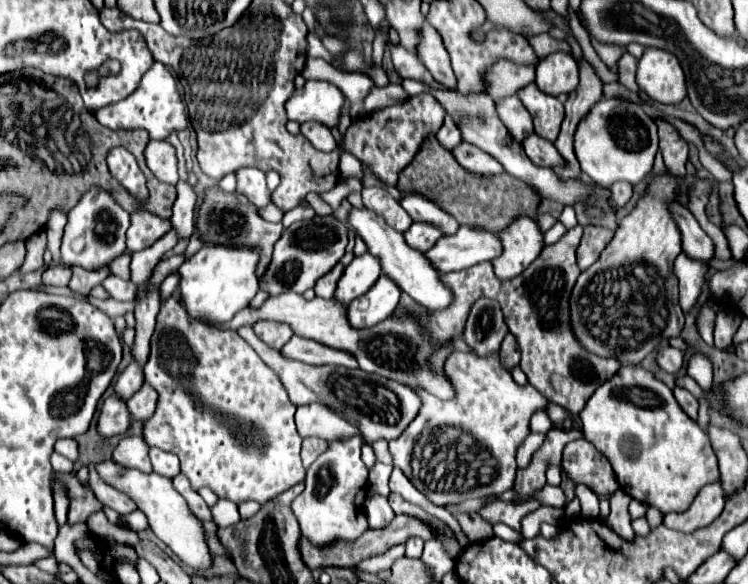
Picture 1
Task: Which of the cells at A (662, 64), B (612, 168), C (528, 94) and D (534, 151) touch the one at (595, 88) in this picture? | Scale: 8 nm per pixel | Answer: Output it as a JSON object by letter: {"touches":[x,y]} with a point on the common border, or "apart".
{"A":"apart","B":{"touches":[574,133]},"C":{"touches":[562,123]},"D":{"touches":[561,155]}}

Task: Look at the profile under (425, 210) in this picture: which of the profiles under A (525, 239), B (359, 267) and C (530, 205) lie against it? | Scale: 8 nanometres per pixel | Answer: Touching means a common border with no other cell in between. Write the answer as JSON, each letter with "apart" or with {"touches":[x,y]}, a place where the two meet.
{"A":"apart","B":"apart","C":{"touches":[436,205]}}

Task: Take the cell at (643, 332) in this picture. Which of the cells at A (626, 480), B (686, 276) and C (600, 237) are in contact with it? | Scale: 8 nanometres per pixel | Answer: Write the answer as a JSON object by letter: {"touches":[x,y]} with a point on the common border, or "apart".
{"A":{"touches":[630,364]},"B":{"touches":[677,284]},"C":{"touches":[600,253]}}

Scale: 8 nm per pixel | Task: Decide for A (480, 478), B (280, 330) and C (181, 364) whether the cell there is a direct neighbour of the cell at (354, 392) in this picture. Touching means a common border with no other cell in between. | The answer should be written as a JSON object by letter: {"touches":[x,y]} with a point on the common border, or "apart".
{"A":{"touches":[413,418]},"B":{"touches":[263,340]},"C":{"touches":[268,366]}}

